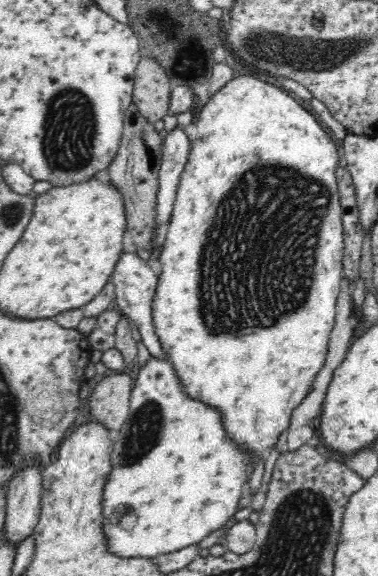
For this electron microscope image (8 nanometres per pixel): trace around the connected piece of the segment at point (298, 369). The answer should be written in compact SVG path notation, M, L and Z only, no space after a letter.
M240 71L219 91L211 95L205 107L199 111L197 136L191 141L187 165L180 177L172 215L169 219L166 240L160 251L161 274L158 276L157 293L153 299L155 332L167 350L167 361L171 362L177 376L181 378L189 396L199 398L223 412L223 422L231 439L249 446L257 461L263 451L278 442L282 431L289 427L291 412L308 394L312 379L322 369L332 329L336 323L336 301L343 285L344 231L338 182L339 149L337 140L331 139L319 121L299 105L291 95L275 87L273 83L261 81L248 71Z

